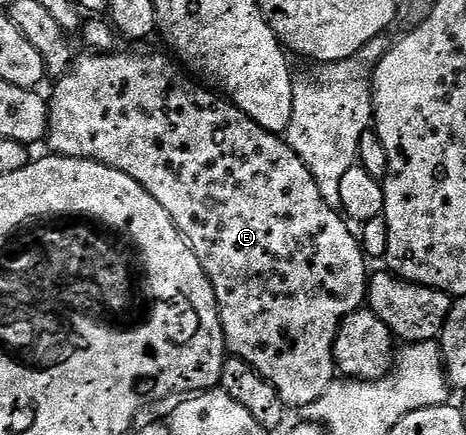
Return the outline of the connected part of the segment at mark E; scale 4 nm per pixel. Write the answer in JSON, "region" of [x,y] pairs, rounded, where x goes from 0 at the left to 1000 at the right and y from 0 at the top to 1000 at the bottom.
{"region":[[[294,115],[273,122],[182,120],[176,133],[174,126],[159,131],[148,166],[120,182],[116,198],[122,200],[116,202],[114,218],[103,218],[101,225],[105,239],[101,336],[114,343],[107,347],[116,356],[133,363],[193,363],[200,372],[236,382],[255,395],[273,395],[281,414],[290,414],[315,441],[324,441],[324,451],[333,451],[333,460],[350,469],[358,497],[367,497],[376,524],[384,524],[384,533],[418,579],[427,607],[436,607],[436,625],[444,625],[444,644],[453,644],[453,662],[461,671],[474,729],[474,752],[483,766],[485,807],[498,821],[530,828],[530,837],[539,837],[539,846],[547,846],[556,864],[590,883],[590,901],[599,901],[614,936],[652,938],[667,931],[676,920],[685,920],[685,910],[693,910],[700,892],[719,876],[715,793],[732,752],[732,738],[753,717],[777,710],[788,694],[788,628],[783,630],[788,595],[768,540],[760,531],[755,538],[749,531],[751,513],[717,476],[706,474],[702,460],[693,460],[685,441],[685,423],[676,423],[650,368],[642,368],[637,352],[620,338],[605,310],[584,308],[556,294],[547,276],[530,269],[489,225],[425,193],[412,177],[397,179],[399,163],[361,122],[354,122],[356,126],[300,124]]]}

